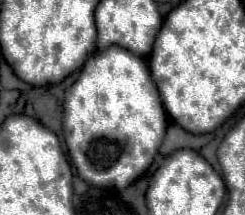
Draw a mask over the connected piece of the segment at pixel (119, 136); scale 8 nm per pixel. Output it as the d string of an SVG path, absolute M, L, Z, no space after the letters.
M111 46L101 54L89 56L77 80L65 90L63 102L63 136L69 156L77 168L77 174L87 184L99 188L123 190L135 182L153 162L161 140L167 130L167 114L159 98L159 90L149 74L145 58L123 50L121 46Z

